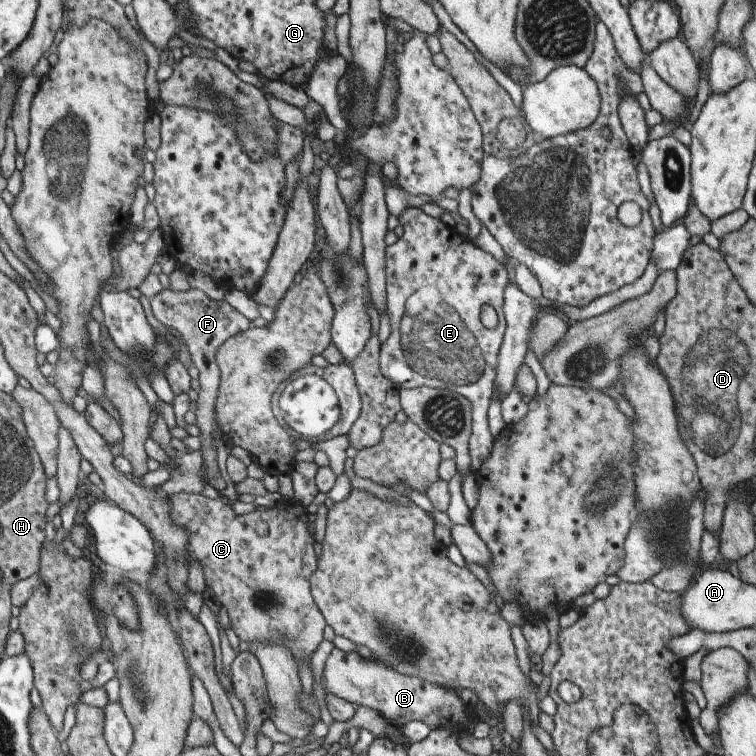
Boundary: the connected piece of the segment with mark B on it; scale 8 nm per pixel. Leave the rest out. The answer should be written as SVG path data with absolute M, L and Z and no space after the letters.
M335 647L330 656L326 660L326 666L324 668L324 692L325 694L334 694L359 706L368 706L373 710L378 710L385 720L402 730L410 721L422 721L430 730L436 730L437 728L450 728L457 732L466 729L466 724L472 722L475 724L478 722L476 715L476 709L470 705L464 704L460 698L460 692L456 690L448 690L448 688L442 688L438 684L432 684L432 682L426 682L422 680L420 676L408 676L408 674L400 674L388 666L384 666L386 662L380 662L372 657L368 660L362 658L356 651L345 652Z

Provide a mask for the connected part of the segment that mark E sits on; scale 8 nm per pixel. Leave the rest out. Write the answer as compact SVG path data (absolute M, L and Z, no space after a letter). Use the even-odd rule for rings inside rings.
M406 208L402 214L399 216L399 224L403 227L403 234L398 237L398 241L394 244L387 246L386 256L384 256L385 262L385 290L386 290L386 311L390 319L390 336L386 340L386 344L380 345L380 358L379 365L382 374L395 383L399 388L404 387L407 389L415 389L422 387L432 386L434 389L450 389L455 390L460 395L464 396L470 400L472 404L472 432L469 438L469 455L470 455L470 468L471 472L475 473L480 470L480 466L488 460L490 453L492 452L492 447L495 441L494 436L492 436L490 429L488 428L488 421L486 418L486 413L488 412L488 406L490 406L490 398L492 398L493 388L494 388L494 378L496 378L496 366L498 366L498 352L500 352L500 346L502 346L502 341L504 338L504 333L506 332L506 319L503 311L503 296L506 286L508 286L508 272L505 266L498 262L492 254L485 252L481 248L473 245L472 242L466 240L455 227L450 227L439 218L434 218L423 212L421 208ZM484 304L490 304L494 310L496 310L498 315L498 325L495 328L486 328L482 325L480 321L481 307Z

